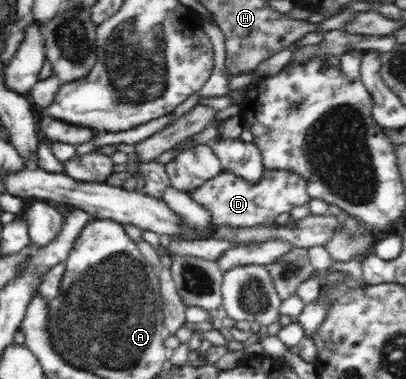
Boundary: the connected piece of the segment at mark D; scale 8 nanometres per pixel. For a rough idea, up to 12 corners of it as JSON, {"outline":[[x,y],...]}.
{"outline":[[265,169],[259,183],[222,170],[199,205],[231,231],[271,225],[310,200],[304,177]]}

